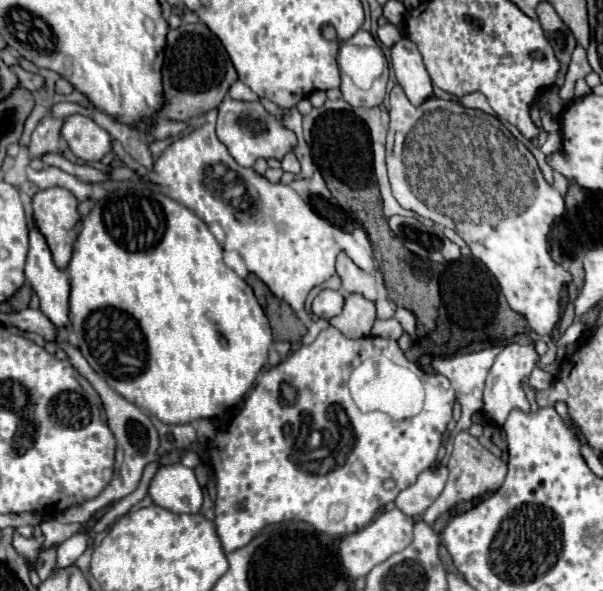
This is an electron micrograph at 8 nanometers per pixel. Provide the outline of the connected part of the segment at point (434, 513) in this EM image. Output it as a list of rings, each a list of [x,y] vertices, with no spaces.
[[[460,432],[456,438],[454,438],[454,450],[452,450],[452,456],[448,460],[448,470],[450,470],[450,478],[444,486],[444,492],[438,496],[438,500],[424,512],[422,520],[426,520],[428,524],[436,522],[436,518],[450,510],[454,504],[458,504],[460,500],[474,500],[486,492],[496,492],[502,482],[504,482],[504,476],[506,476],[506,462],[502,462],[500,458],[496,458],[490,450],[486,450],[478,438],[470,436],[468,432]]]

